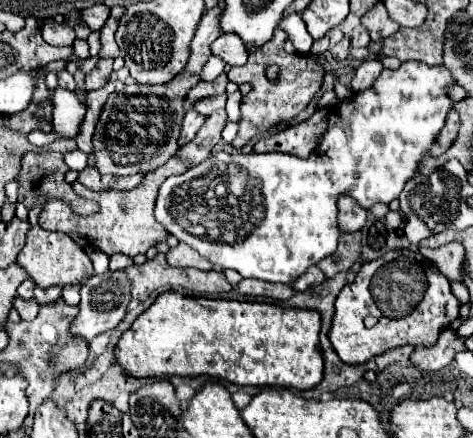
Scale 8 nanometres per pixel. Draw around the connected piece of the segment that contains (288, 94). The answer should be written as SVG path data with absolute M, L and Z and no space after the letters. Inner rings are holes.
M277 29L277 33L273 35L273 41L269 41L269 45L265 49L261 49L261 53L249 53L249 59L245 65L241 67L231 67L227 71L229 81L235 83L251 83L251 91L249 95L245 95L241 99L241 115L243 119L239 121L239 133L233 141L235 149L241 149L243 145L247 145L257 133L267 131L271 127L275 127L281 121L289 121L295 115L299 115L309 101L315 97L315 93L321 89L323 83L323 67L319 67L311 57L295 53L289 55L283 49L285 43L285 31ZM265 57L269 57L269 61L273 61L275 65L279 63L281 67L281 81L277 85L269 85L269 81L265 81Z

